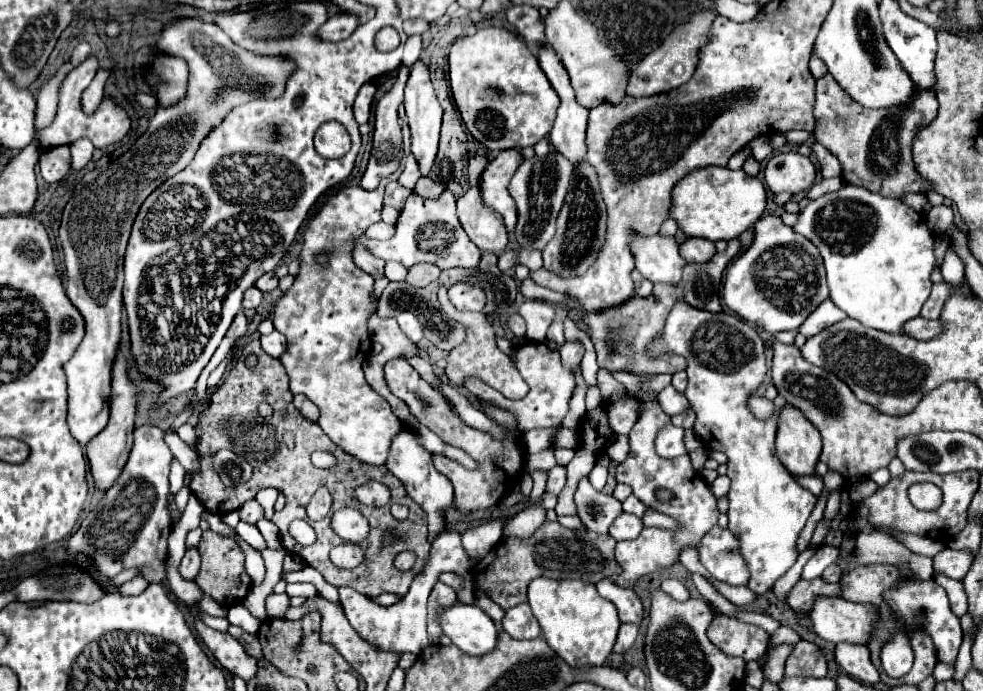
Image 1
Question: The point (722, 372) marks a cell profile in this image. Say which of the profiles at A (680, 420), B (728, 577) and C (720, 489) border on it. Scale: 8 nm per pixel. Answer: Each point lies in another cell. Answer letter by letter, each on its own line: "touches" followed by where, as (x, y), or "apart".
A: touches (696, 417)
B: touches (741, 554)
C: touches (729, 483)

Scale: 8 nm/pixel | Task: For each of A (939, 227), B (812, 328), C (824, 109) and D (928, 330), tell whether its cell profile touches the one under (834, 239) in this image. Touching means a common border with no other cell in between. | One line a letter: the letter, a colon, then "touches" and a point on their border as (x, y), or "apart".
A: touches (928, 226)
B: touches (837, 306)
C: touches (872, 191)
D: touches (908, 321)

